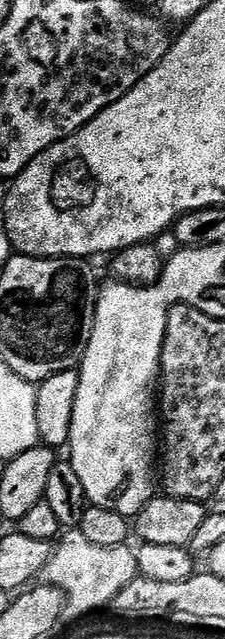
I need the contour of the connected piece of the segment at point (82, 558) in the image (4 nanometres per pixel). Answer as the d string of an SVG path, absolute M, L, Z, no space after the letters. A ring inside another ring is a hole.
M67 532L62 535L61 541L54 547L45 578L50 585L63 593L64 619L83 618L102 606L110 607L117 592L121 592L121 588L125 588L129 580L140 577L137 553L131 549L130 545L97 548L97 544L89 544L89 540L85 540L85 536L78 532Z

